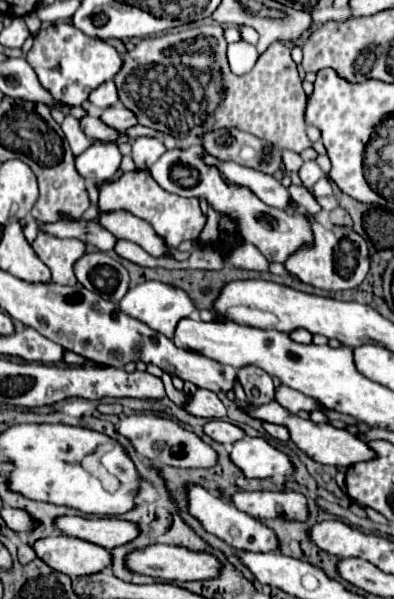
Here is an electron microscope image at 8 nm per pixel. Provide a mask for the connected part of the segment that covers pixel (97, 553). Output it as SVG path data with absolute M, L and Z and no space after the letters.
M49 536L45 540L37 540L33 548L45 564L71 578L97 574L111 568L113 562L111 552L103 546L71 536Z

